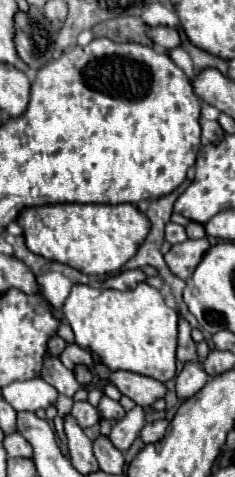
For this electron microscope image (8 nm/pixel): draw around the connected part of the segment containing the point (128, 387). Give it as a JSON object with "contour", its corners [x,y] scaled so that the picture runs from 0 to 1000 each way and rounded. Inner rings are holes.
{"contour":[[[404,767],[404,780],[421,792],[455,792],[472,797],[515,826],[549,830],[557,839],[574,839],[574,847],[591,851],[643,851],[660,839],[702,834],[711,826],[711,809],[660,792],[634,788],[600,788],[574,780],[464,780],[438,767]]]}

